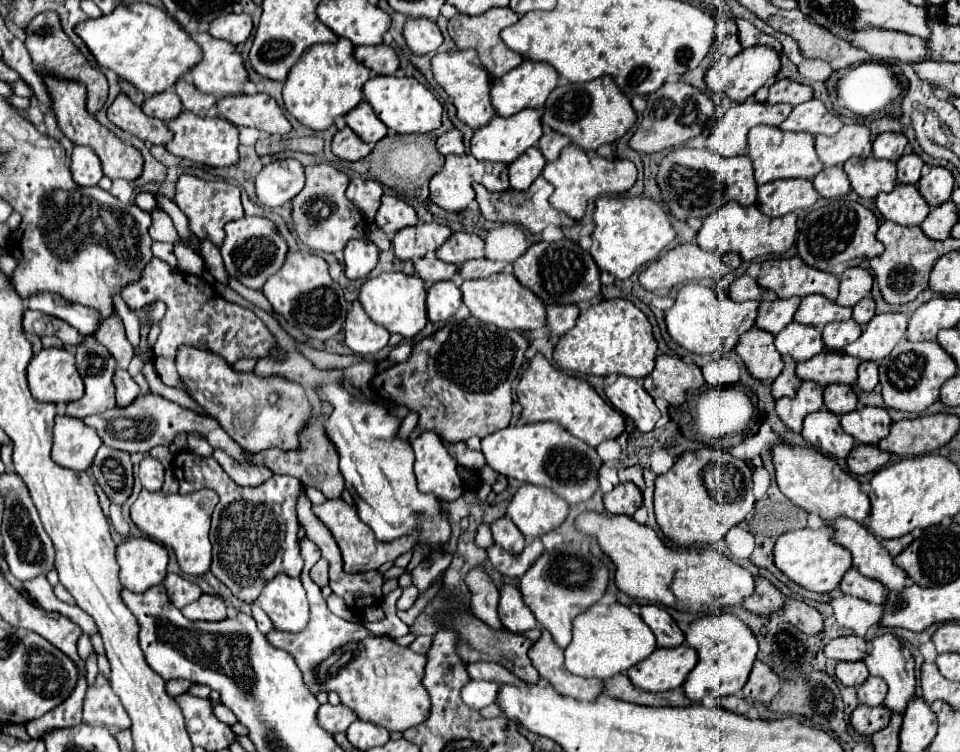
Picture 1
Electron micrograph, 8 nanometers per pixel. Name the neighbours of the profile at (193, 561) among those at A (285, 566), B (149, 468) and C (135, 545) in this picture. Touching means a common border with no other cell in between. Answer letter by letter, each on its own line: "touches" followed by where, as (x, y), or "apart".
A: touches (211, 517)
B: touches (151, 491)
C: touches (158, 542)

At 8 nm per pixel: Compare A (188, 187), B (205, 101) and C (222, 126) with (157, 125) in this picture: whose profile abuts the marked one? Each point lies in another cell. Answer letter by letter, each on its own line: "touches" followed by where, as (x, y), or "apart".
A: apart
B: apart
C: touches (170, 131)

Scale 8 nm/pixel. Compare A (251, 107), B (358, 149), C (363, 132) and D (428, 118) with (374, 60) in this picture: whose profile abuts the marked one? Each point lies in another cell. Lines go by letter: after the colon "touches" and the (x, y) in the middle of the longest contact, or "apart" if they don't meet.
A: apart
B: apart
C: apart
D: touches (383, 74)

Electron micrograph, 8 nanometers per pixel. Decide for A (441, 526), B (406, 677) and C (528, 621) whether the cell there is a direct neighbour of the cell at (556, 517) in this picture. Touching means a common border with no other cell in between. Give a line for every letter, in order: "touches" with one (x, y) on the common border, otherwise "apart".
A: apart
B: apart
C: apart

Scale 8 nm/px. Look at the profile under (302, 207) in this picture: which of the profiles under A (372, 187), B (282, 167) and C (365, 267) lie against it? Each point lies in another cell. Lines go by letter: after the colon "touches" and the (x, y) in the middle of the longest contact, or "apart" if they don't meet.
A: touches (352, 202)
B: touches (304, 185)
C: touches (355, 238)

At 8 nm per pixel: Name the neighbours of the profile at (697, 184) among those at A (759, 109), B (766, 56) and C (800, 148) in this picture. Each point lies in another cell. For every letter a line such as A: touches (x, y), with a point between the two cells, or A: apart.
A: touches (723, 155)
B: apart
C: touches (753, 168)

